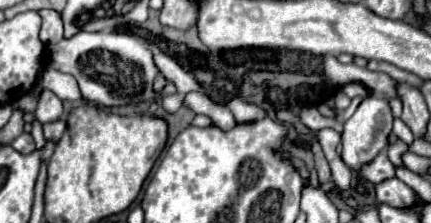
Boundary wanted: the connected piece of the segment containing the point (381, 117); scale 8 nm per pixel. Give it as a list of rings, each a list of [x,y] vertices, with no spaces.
[[[368,95],[358,111],[344,123],[342,135],[342,159],[350,169],[360,171],[362,163],[368,163],[386,149],[386,139],[392,133],[392,113],[386,99]]]

